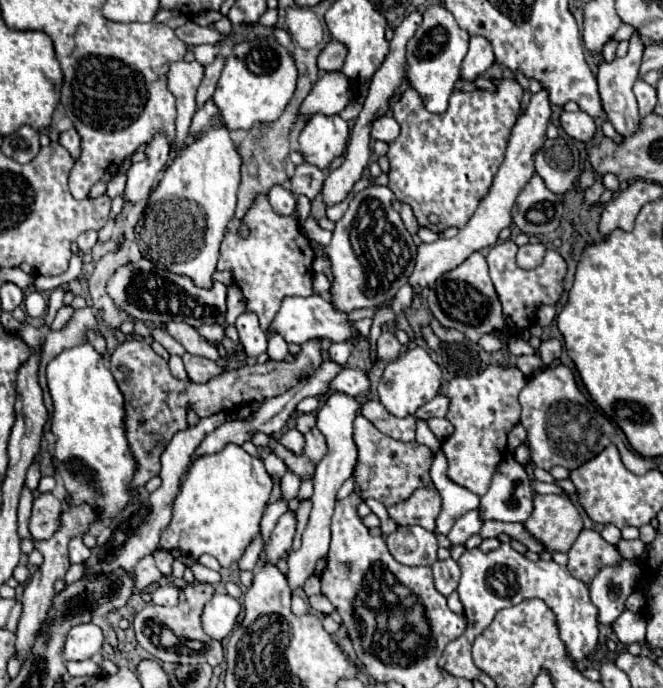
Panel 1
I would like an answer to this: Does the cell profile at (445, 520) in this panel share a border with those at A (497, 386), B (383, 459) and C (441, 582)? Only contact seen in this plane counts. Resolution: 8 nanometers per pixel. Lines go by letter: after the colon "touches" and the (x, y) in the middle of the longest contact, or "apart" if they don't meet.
A: touches (452, 480)
B: touches (430, 474)
C: apart

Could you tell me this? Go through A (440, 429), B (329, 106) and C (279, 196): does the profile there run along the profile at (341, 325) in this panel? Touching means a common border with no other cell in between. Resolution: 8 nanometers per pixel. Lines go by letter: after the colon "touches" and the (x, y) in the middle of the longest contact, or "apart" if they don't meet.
A: apart
B: apart
C: apart

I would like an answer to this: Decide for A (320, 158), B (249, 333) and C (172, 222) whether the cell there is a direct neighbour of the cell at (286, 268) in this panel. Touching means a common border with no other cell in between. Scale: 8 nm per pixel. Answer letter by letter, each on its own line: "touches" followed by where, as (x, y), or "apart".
A: apart
B: touches (257, 318)
C: touches (219, 249)

